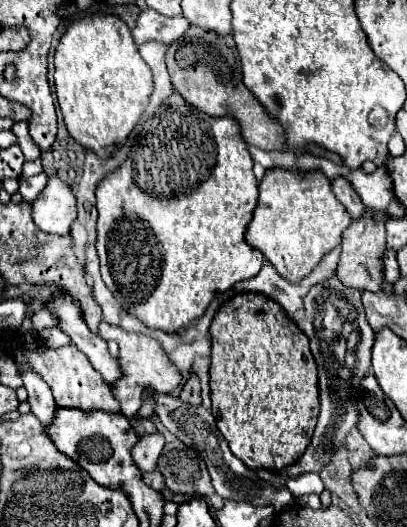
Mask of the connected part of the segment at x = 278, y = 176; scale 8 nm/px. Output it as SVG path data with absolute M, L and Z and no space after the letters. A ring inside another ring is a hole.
M268 169L258 189L258 207L246 231L246 243L256 247L276 267L278 275L284 275L290 283L298 283L316 269L328 251L340 245L340 235L352 219L320 171L294 173L290 169Z

